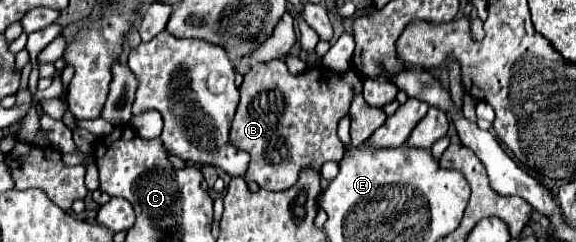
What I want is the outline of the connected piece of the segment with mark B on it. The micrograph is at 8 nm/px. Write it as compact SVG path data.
M279 59L253 63L243 75L241 101L229 133L231 143L251 155L243 179L255 181L267 191L281 191L297 181L299 171L307 163L319 171L325 162L341 161L345 147L337 137L337 123L349 111L351 97L355 91L361 91L361 85L363 77L357 77L353 69L335 73L327 67L313 67L291 75Z

